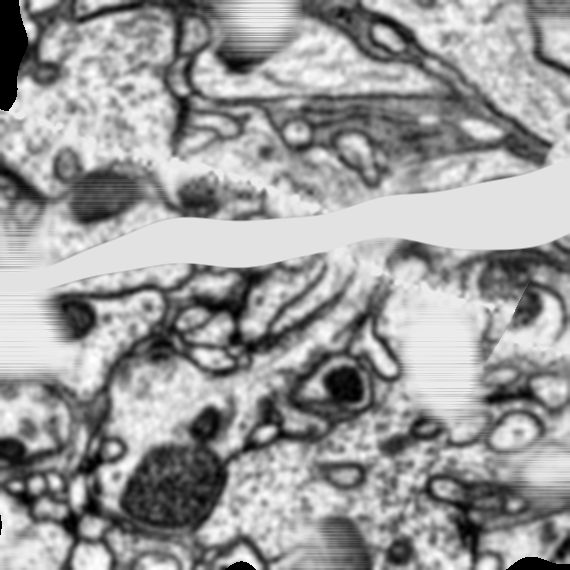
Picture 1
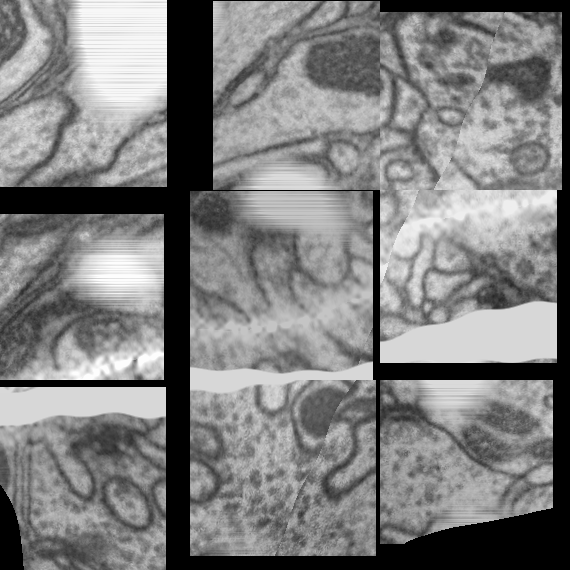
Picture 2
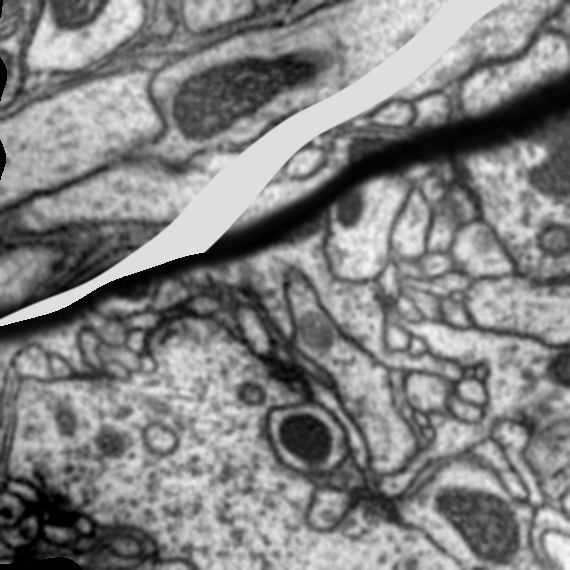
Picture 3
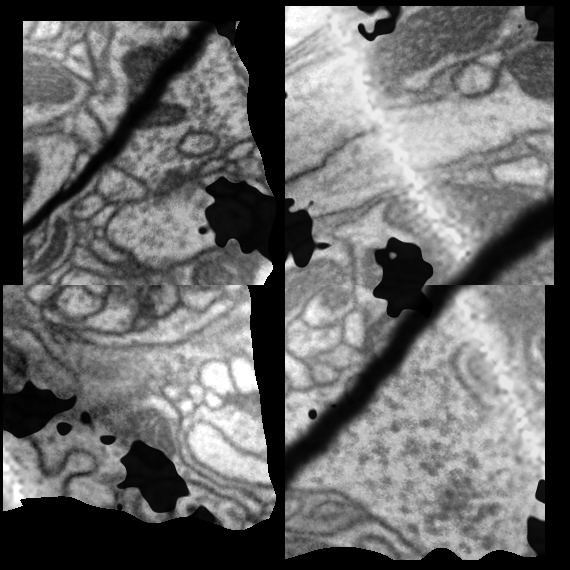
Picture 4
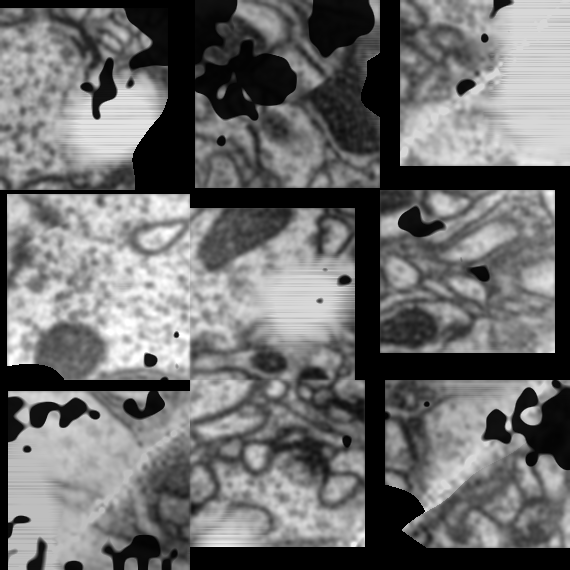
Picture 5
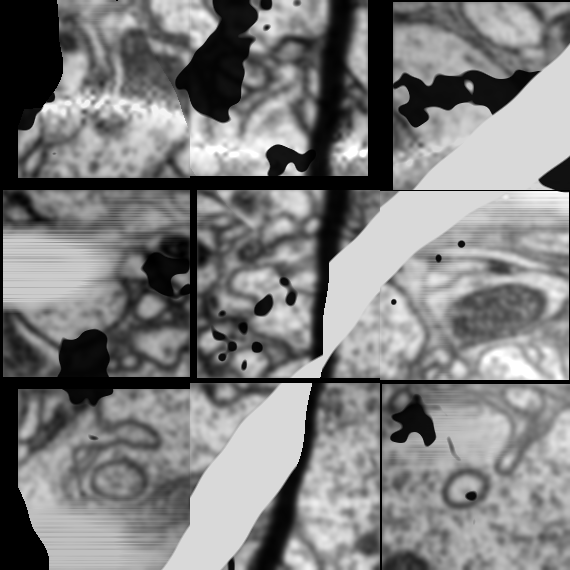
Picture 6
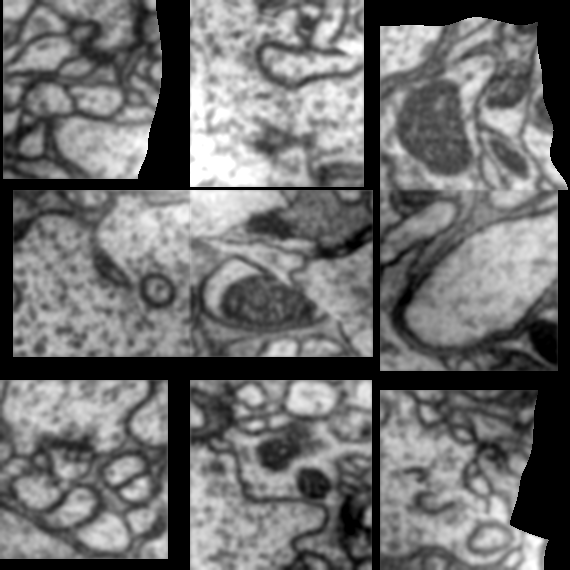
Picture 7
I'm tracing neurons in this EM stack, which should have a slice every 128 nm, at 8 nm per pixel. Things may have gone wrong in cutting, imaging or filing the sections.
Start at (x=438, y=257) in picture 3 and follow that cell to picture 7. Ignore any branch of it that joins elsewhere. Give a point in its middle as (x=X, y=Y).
(x=44, y=99)

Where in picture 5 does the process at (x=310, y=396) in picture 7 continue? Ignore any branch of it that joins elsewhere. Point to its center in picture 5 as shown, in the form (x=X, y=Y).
(x=401, y=276)

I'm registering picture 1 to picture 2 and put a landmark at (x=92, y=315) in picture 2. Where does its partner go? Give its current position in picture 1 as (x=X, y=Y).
(x=526, y=259)

